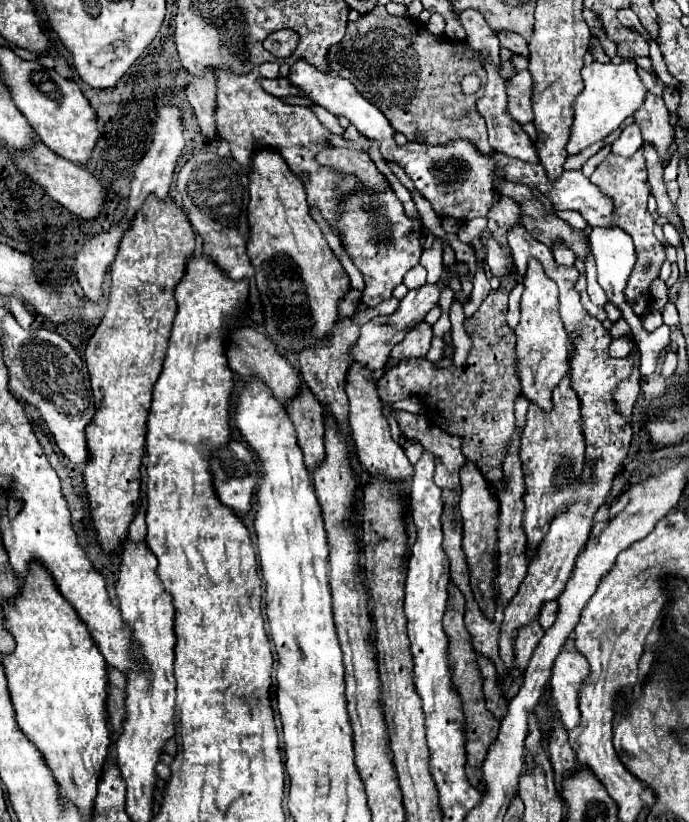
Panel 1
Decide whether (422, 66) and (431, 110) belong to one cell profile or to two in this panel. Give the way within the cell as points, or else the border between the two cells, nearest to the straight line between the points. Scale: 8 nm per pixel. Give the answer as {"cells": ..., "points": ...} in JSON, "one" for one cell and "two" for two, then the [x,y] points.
{"cells":"one","points":[[427,90]]}

